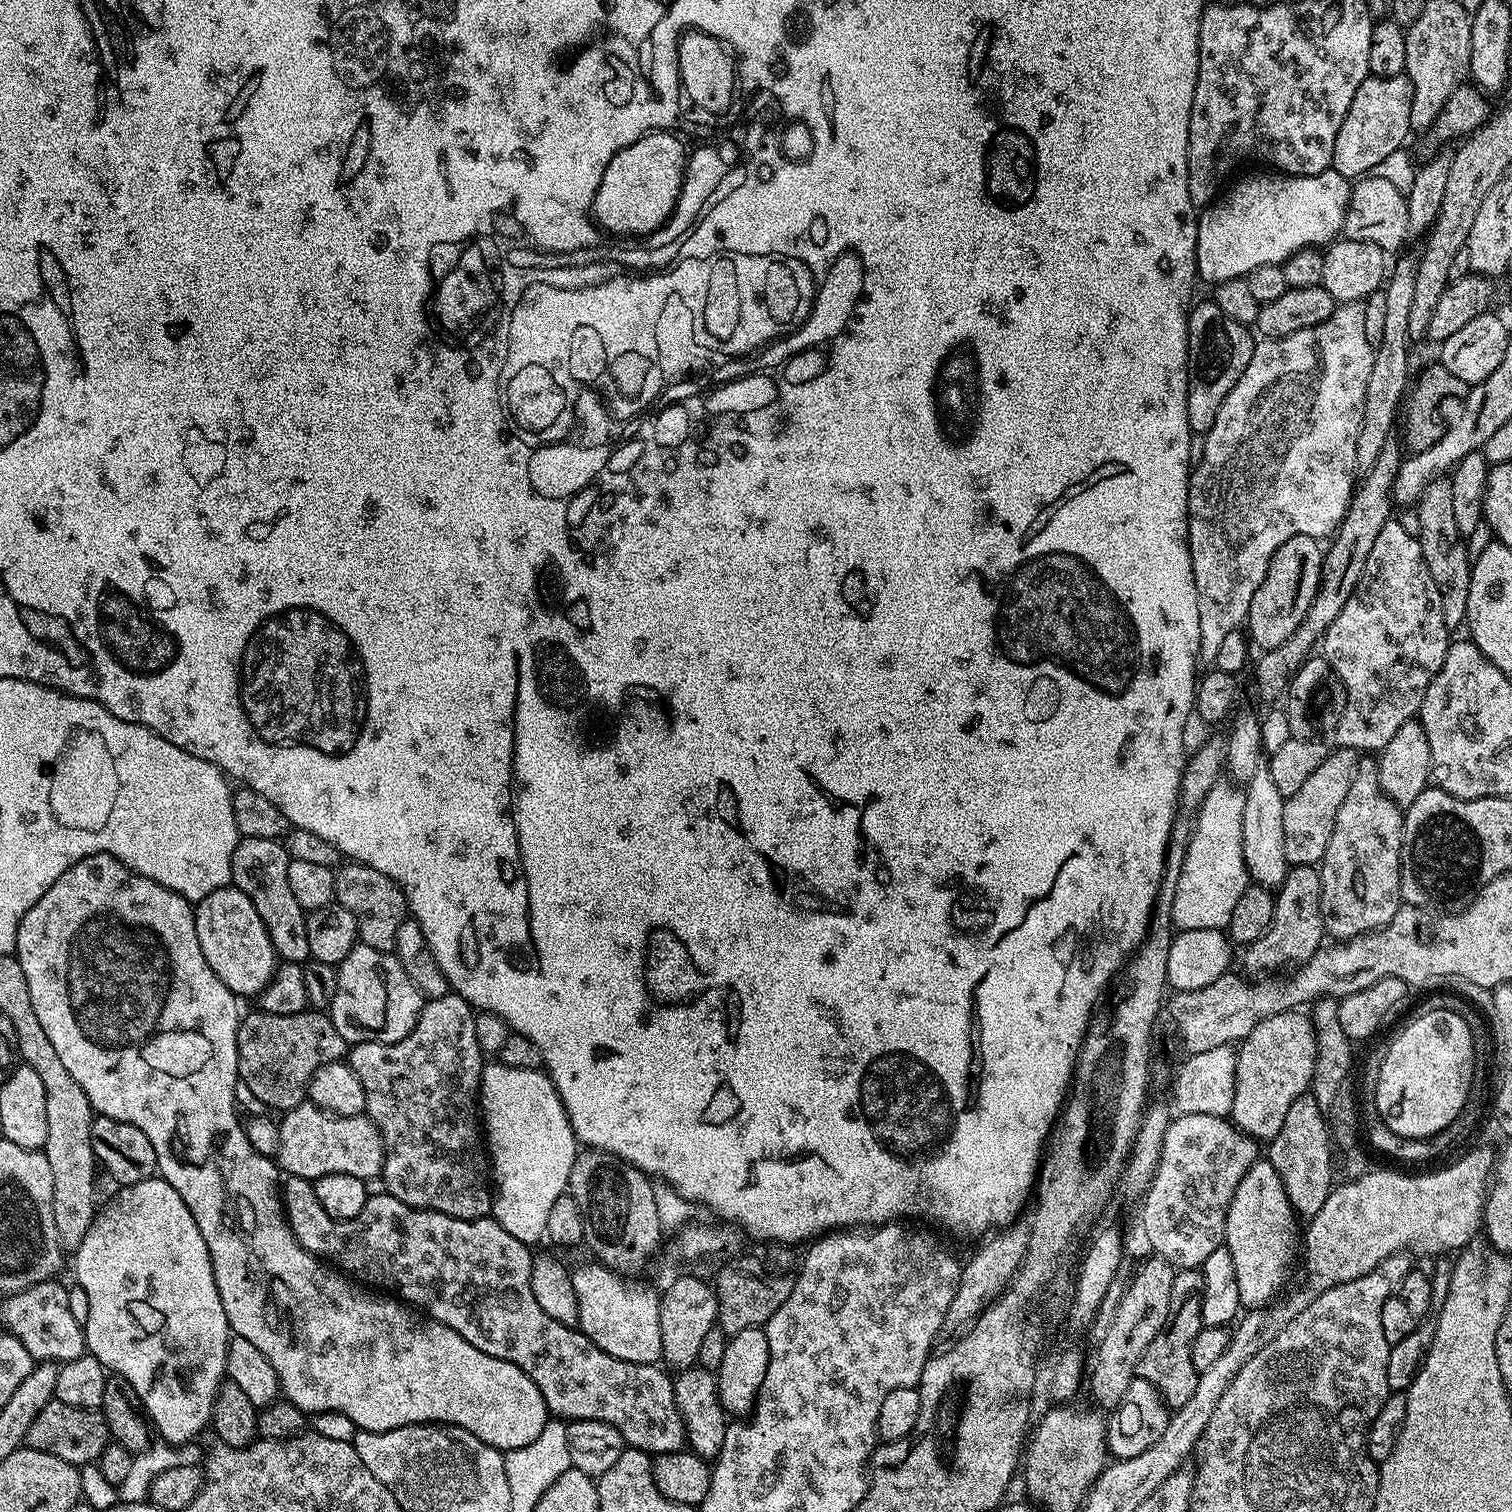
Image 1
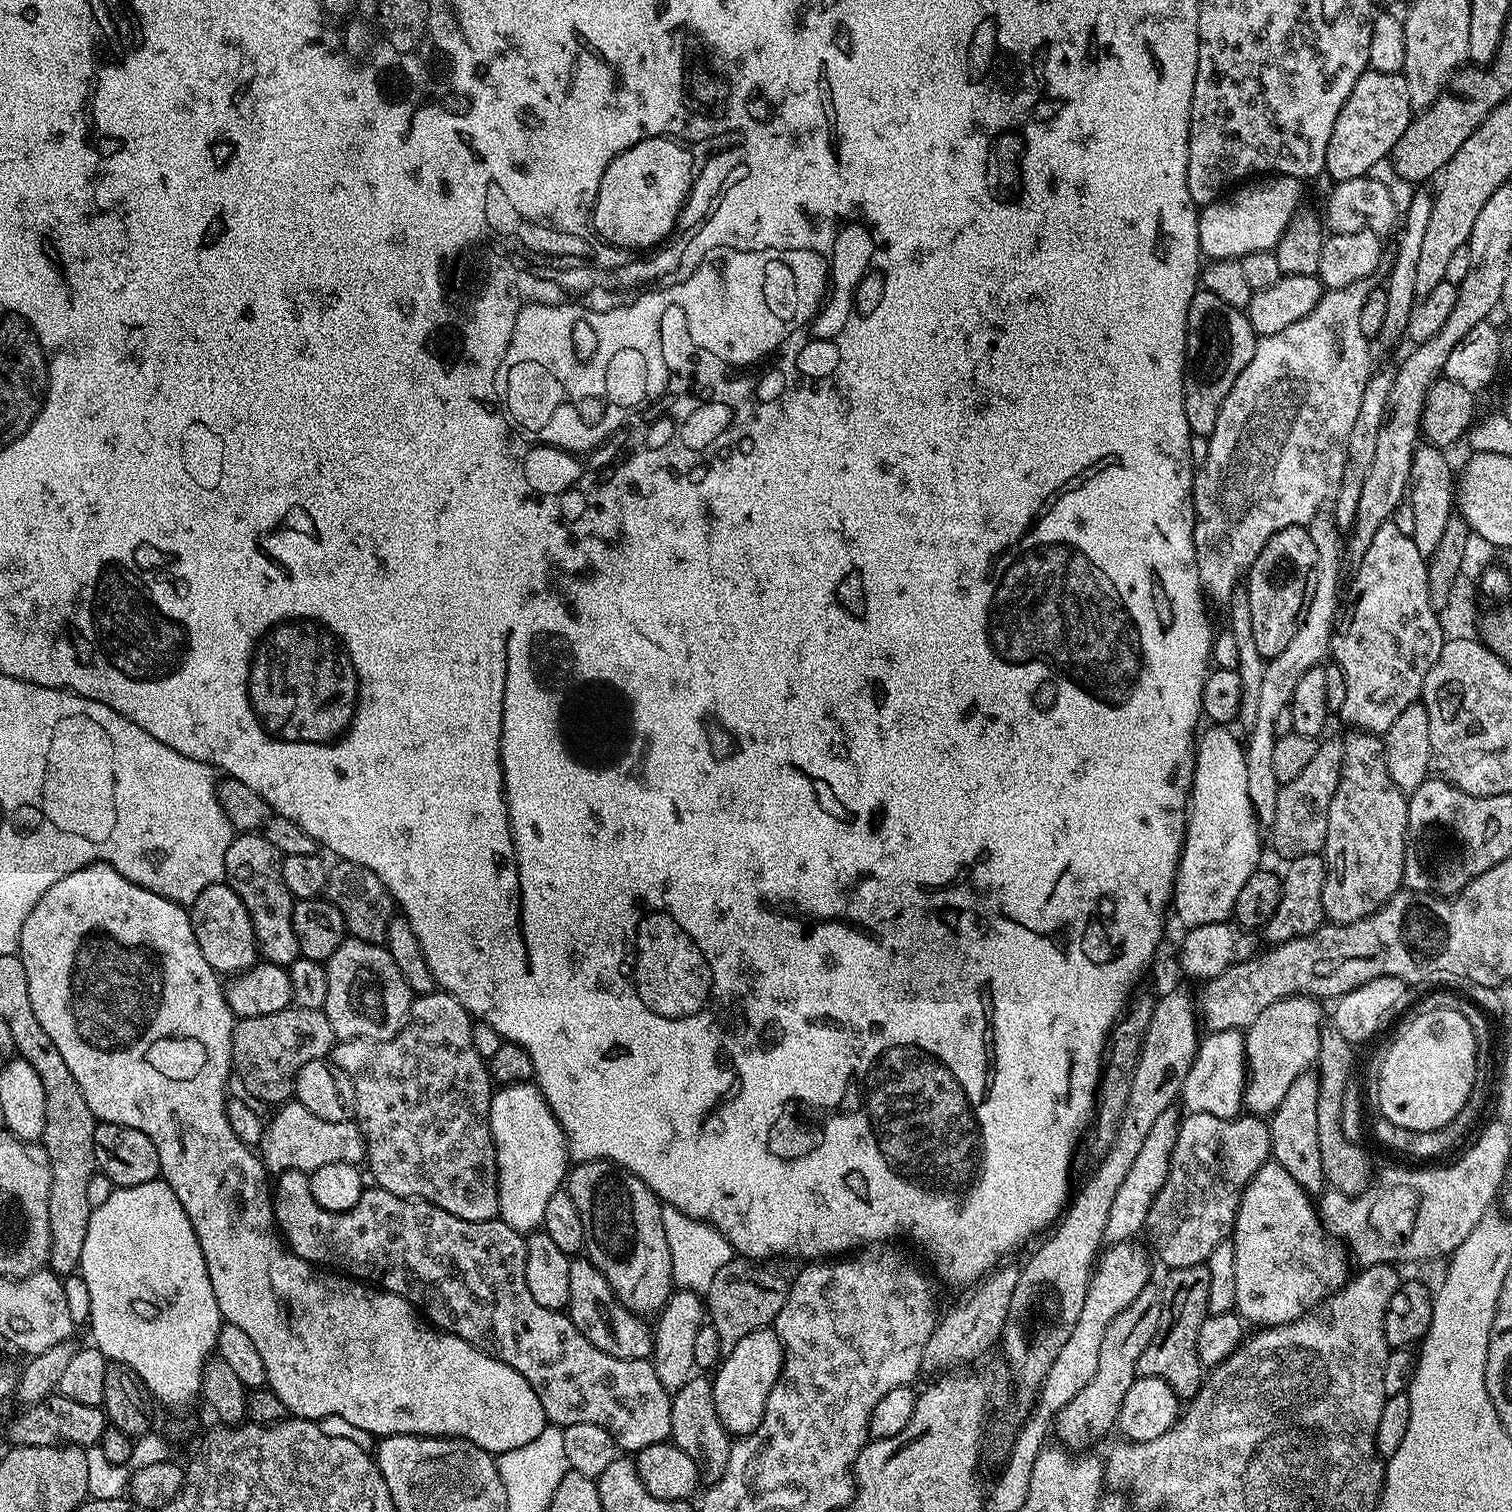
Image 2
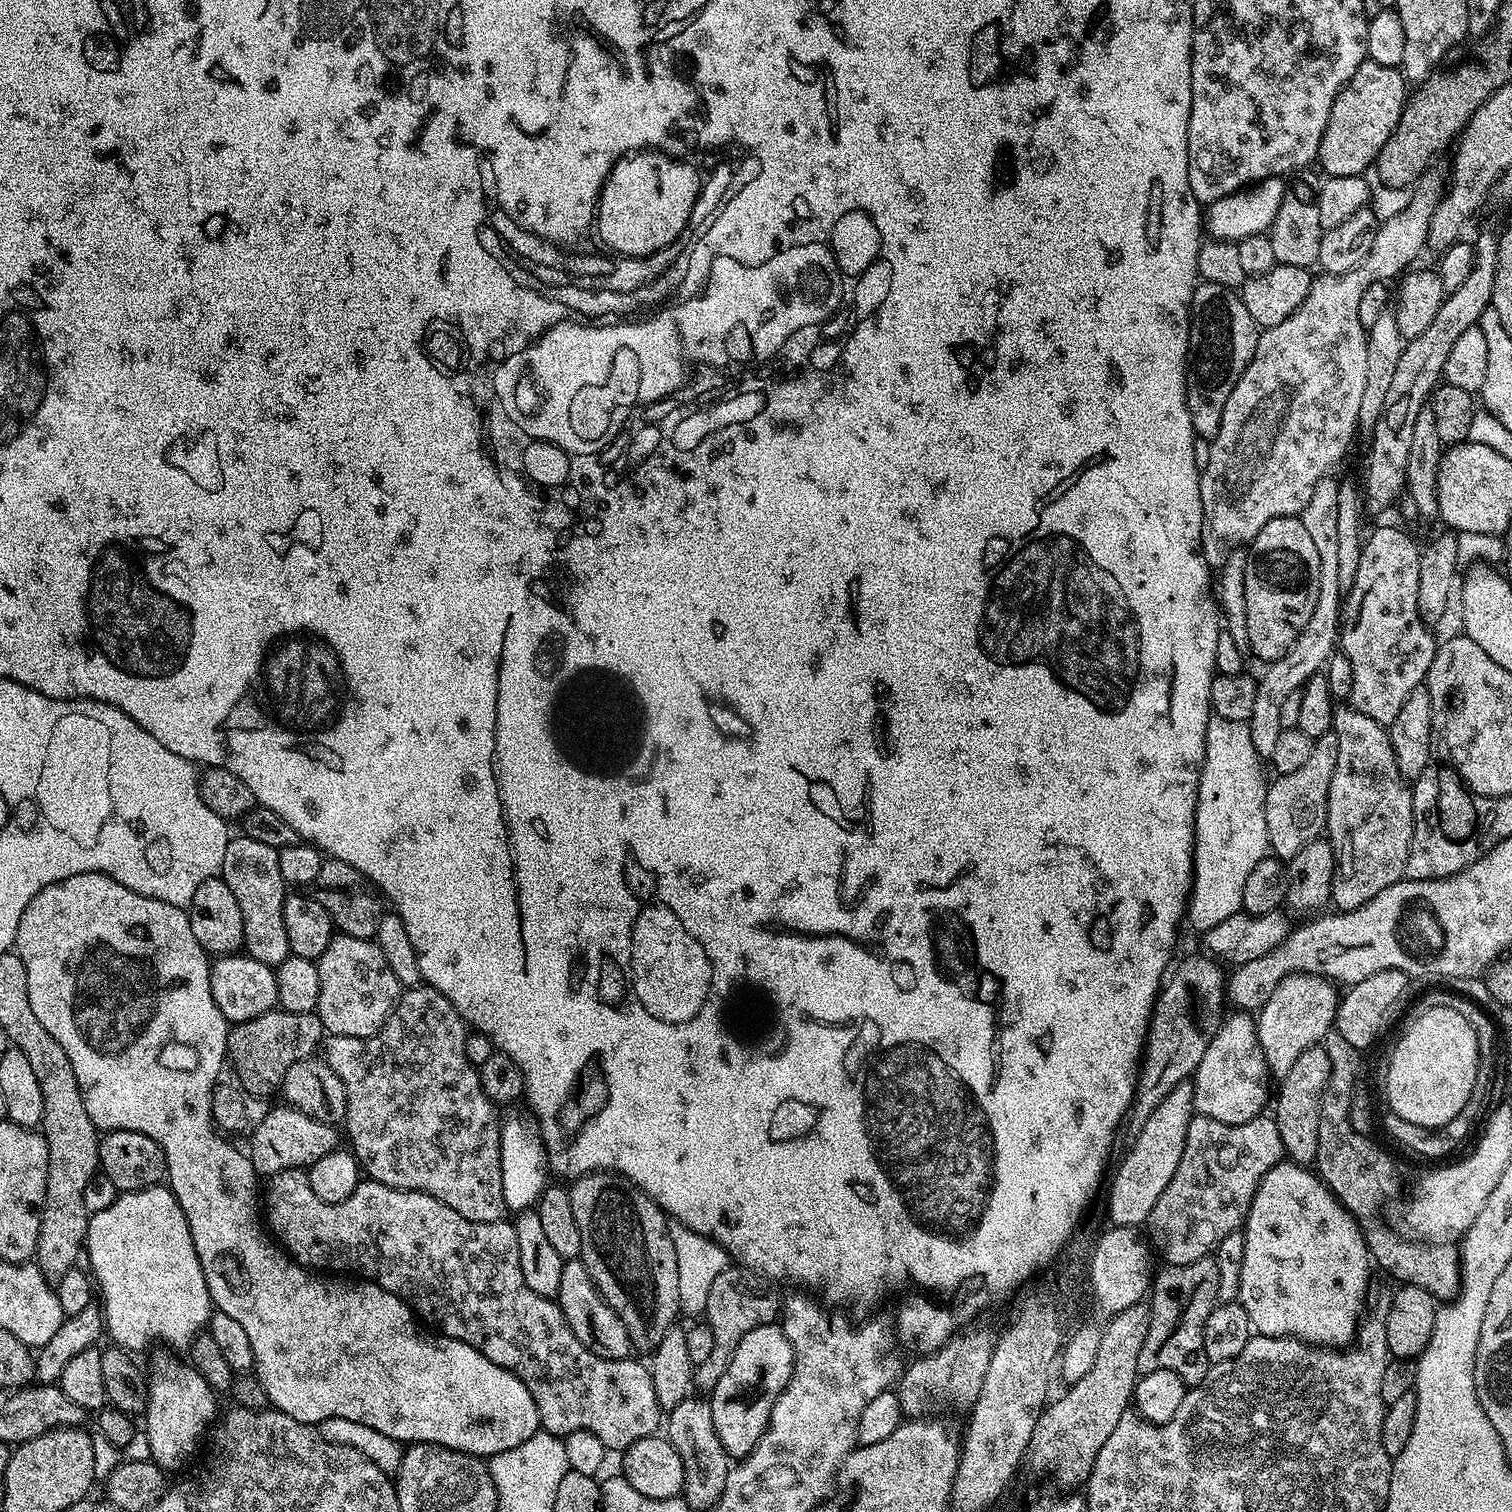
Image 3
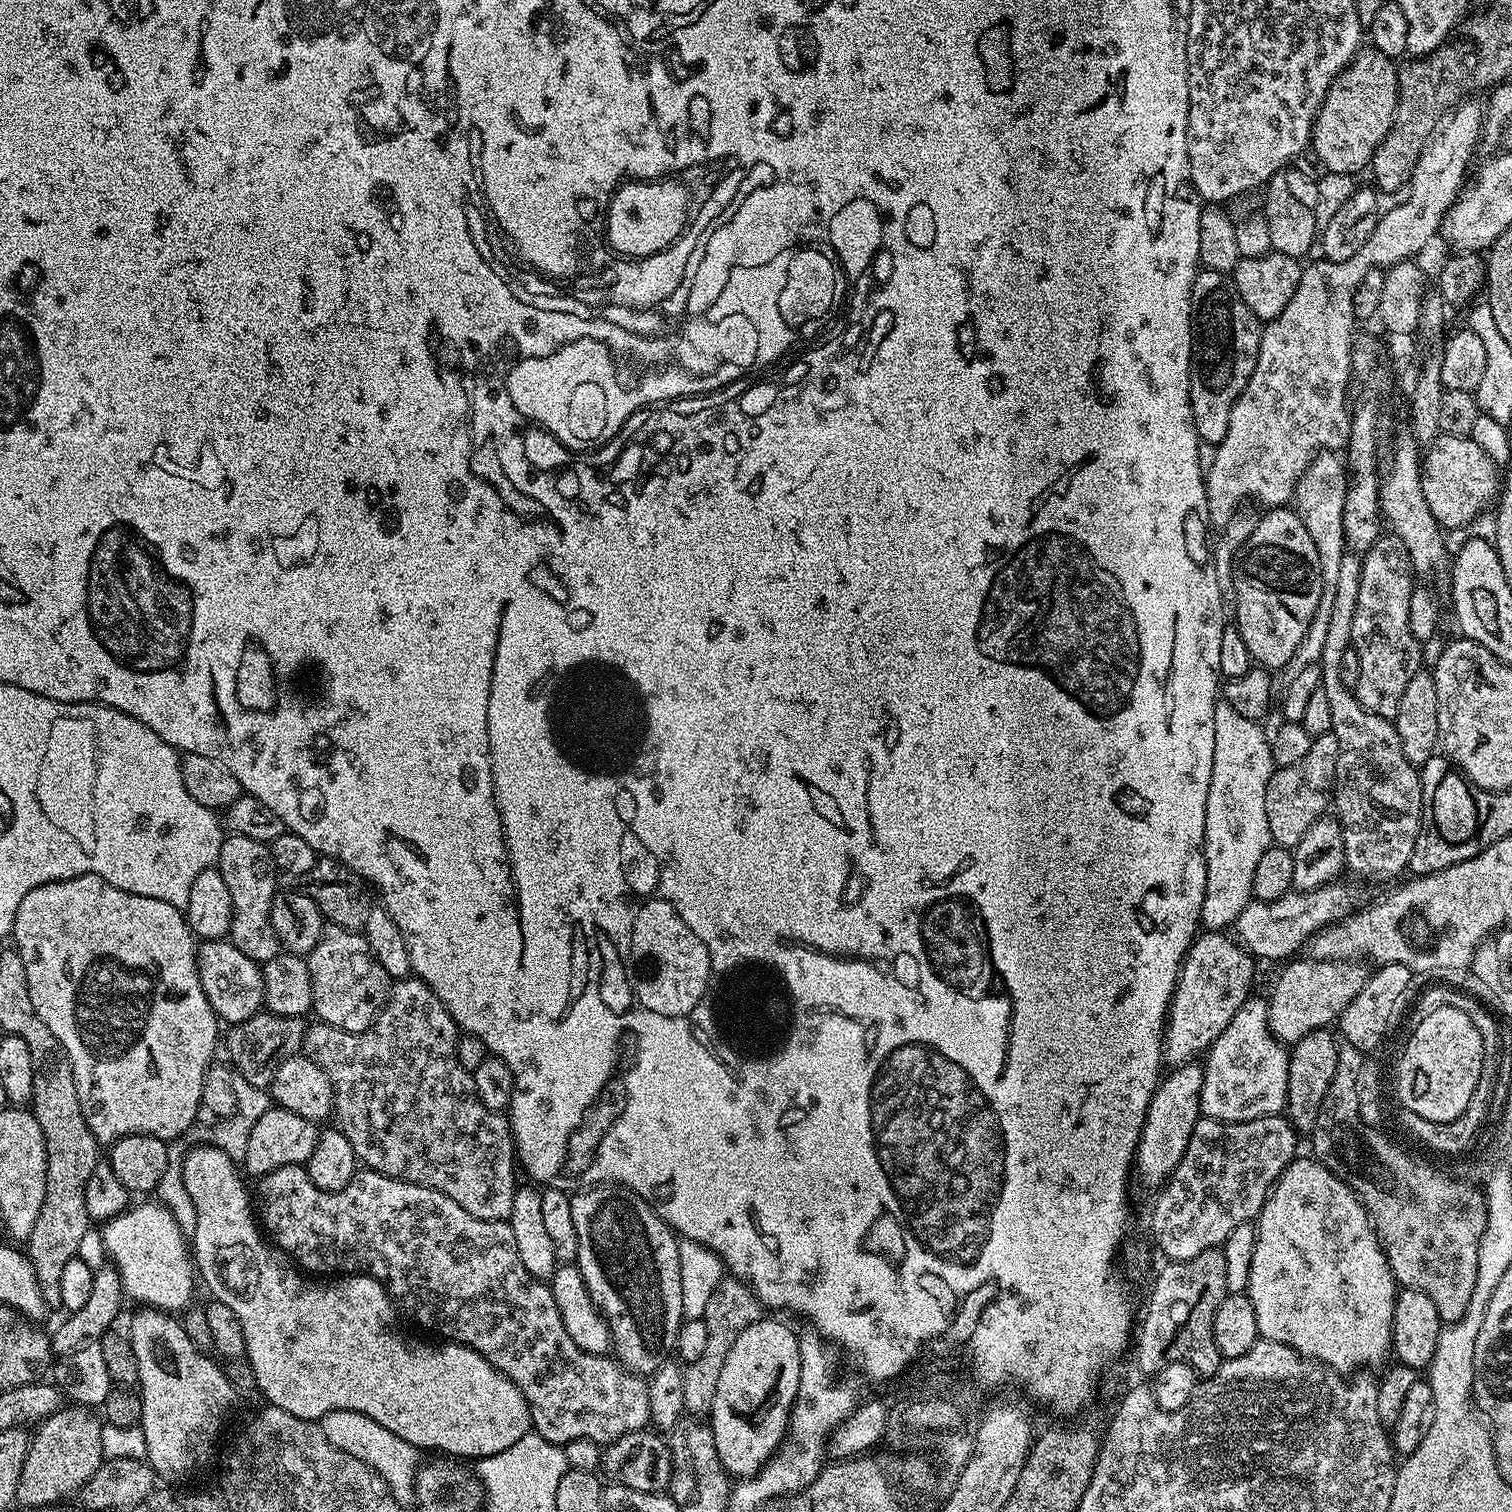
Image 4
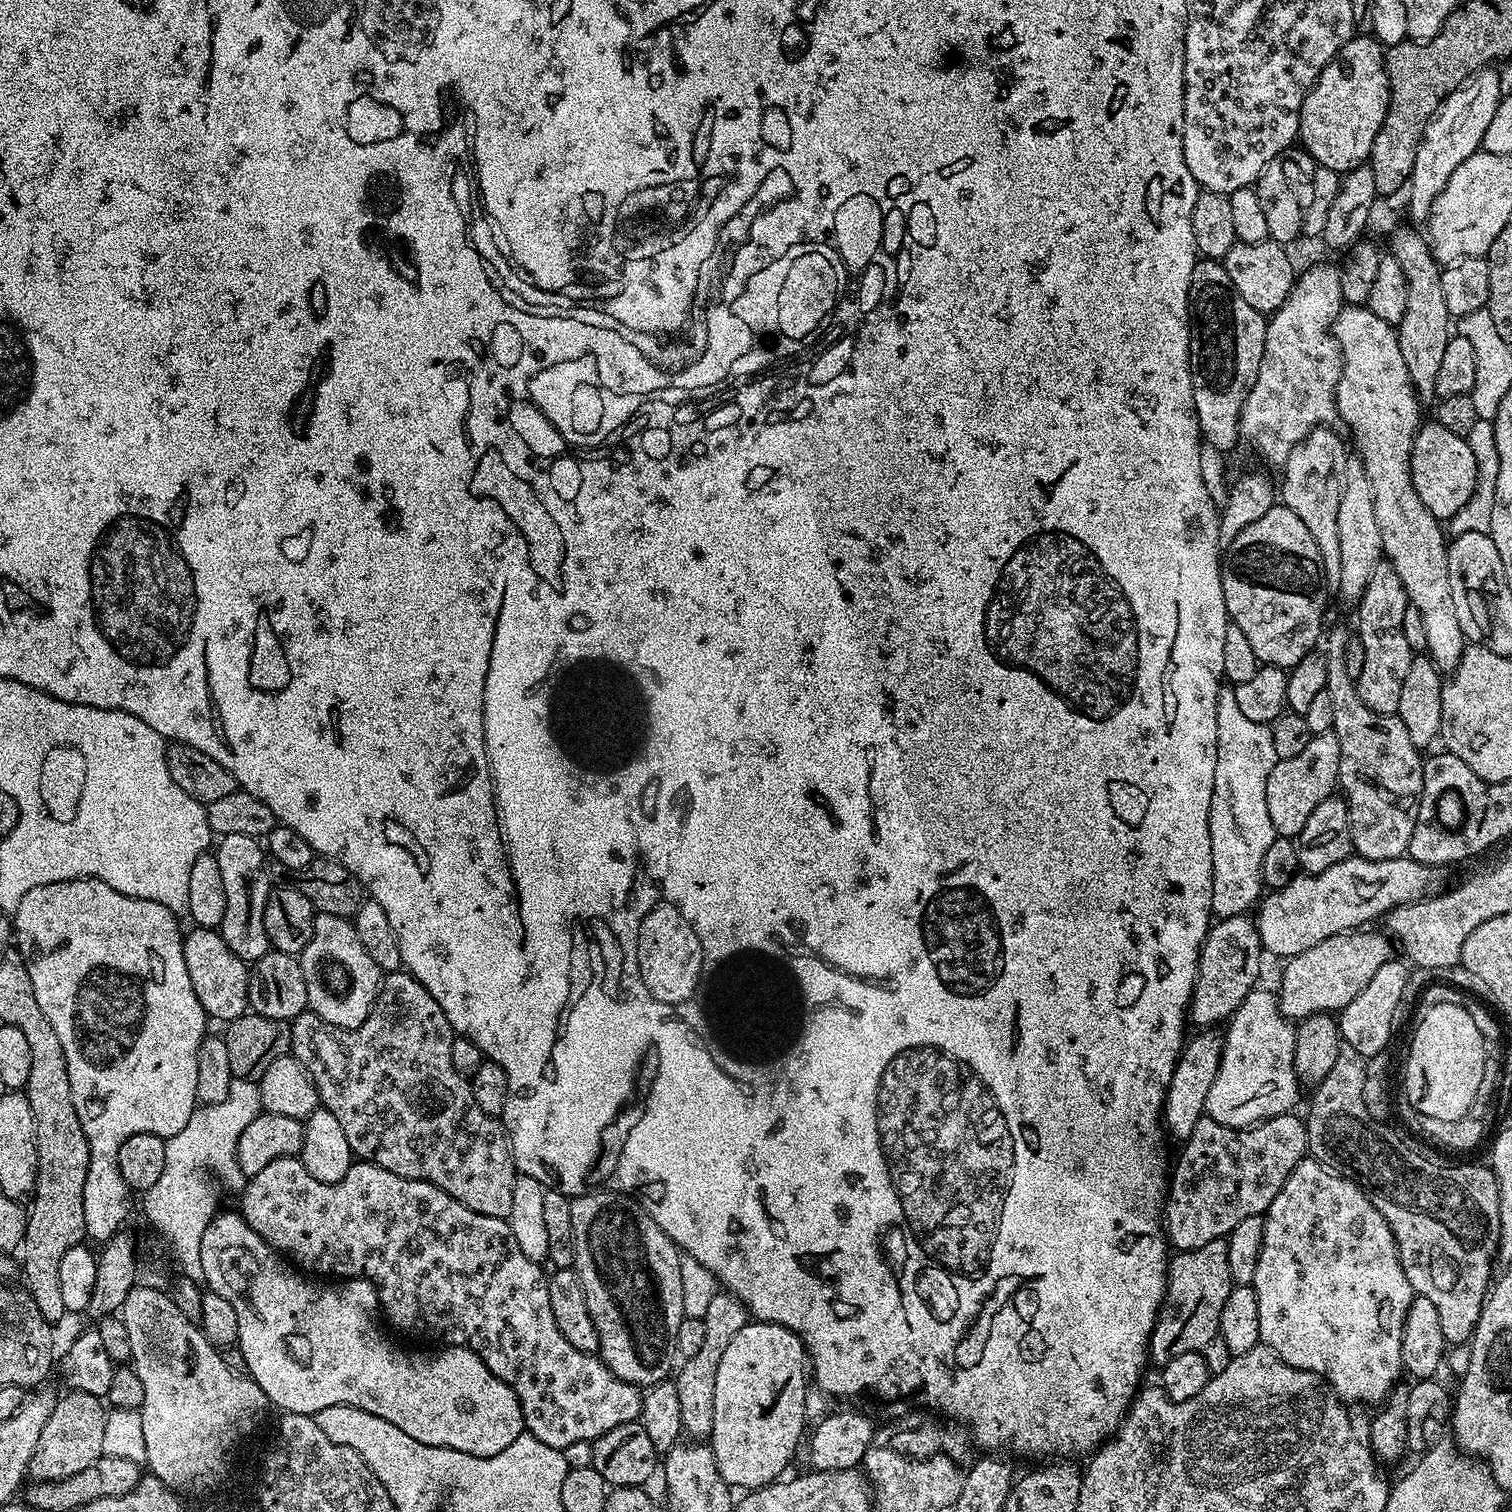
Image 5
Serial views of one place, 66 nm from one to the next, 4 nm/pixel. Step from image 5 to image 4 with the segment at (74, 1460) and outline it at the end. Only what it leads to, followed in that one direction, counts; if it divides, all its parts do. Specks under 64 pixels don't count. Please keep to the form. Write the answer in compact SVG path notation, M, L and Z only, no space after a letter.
M64 1406L35 1429L22 1462L15 1503L42 1510L48 1504L75 1497L81 1486L98 1470L106 1457L102 1450L102 1424L84 1406Z

